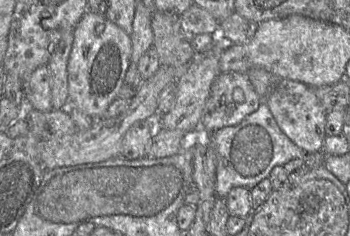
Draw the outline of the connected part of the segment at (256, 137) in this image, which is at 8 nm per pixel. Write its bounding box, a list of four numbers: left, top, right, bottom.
[208,102,305,199]

